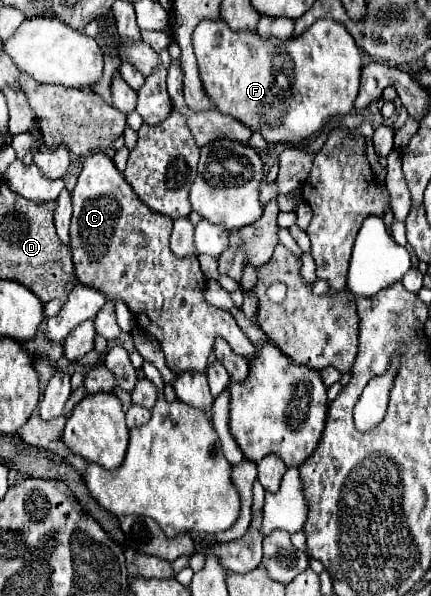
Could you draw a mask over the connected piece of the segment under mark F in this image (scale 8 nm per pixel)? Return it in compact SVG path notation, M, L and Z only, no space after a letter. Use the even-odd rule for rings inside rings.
M215 19L215 21L201 21L193 33L193 49L195 49L195 57L199 63L199 75L205 87L205 93L211 97L211 101L215 103L215 107L221 113L229 113L235 119L239 119L241 123L249 125L251 129L259 131L267 143L285 143L285 145L297 145L301 141L311 139L313 135L317 135L325 123L335 117L335 115L349 115L353 109L353 101L357 97L359 91L359 79L361 79L361 69L363 69L363 61L361 61L361 49L355 45L351 33L347 31L347 27L343 27L341 23L335 23L333 19L319 19L315 21L315 25L311 25L301 37L293 37L287 41L277 41L277 39L261 39L255 31L241 31L241 33L233 33L227 23L223 19Z

